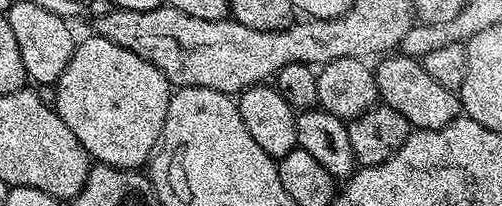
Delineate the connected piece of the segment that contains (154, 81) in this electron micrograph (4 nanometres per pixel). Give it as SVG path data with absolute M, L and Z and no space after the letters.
M88 36L88 40L76 43L69 66L55 84L54 109L77 134L77 142L85 146L92 161L142 169L159 147L173 86L153 62L145 62L133 50L125 50L104 36Z

